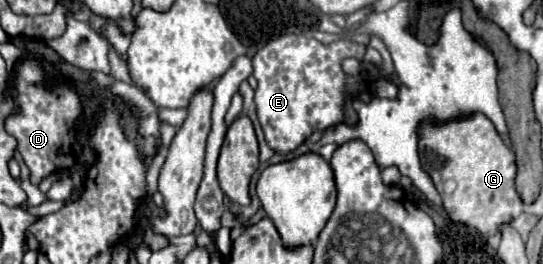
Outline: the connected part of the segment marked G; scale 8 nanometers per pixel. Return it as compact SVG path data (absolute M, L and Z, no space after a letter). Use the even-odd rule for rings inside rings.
M476 113L476 117L466 117L460 121L450 121L448 125L424 123L420 129L420 159L424 169L434 179L438 193L442 195L442 205L448 217L456 223L464 223L468 227L478 229L482 235L496 235L504 223L516 219L526 207L514 189L514 153L502 143L494 125L482 113Z

